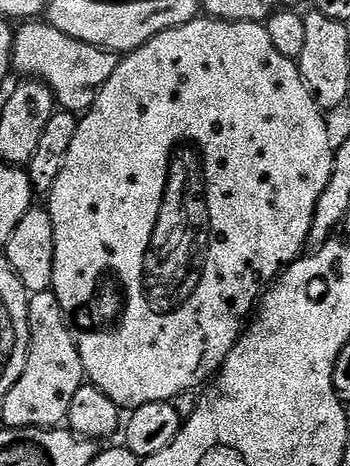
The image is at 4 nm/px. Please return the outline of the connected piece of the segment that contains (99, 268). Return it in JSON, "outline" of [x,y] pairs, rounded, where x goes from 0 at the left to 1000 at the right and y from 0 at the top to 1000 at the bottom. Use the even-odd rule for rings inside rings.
{"outline":[[[569,34],[549,49],[520,52],[517,58],[486,60],[457,75],[440,75],[411,99],[334,131],[326,163],[314,163],[314,172],[303,172],[303,180],[280,197],[263,230],[220,260],[211,303],[200,309],[200,326],[189,326],[177,369],[166,369],[166,386],[154,386],[154,403],[131,418],[131,433],[137,433],[131,448],[154,481],[154,592],[146,624],[160,633],[166,652],[177,652],[183,680],[194,685],[194,695],[206,704],[206,725],[217,732],[223,764],[240,783],[249,818],[291,841],[303,841],[303,850],[314,850],[314,858],[326,858],[326,867],[374,884],[391,880],[406,867],[489,863],[511,845],[557,839],[563,835],[557,828],[580,830],[626,796],[646,764],[669,747],[674,732],[686,727],[714,676],[734,663],[754,624],[789,603],[811,573],[834,569],[871,543],[869,526],[883,526],[903,440],[920,412],[931,412],[931,395],[943,395],[949,376],[954,303],[949,305],[946,292],[937,290],[937,262],[926,253],[934,253],[929,238],[917,236],[914,225],[897,215],[886,189],[874,189],[857,161],[854,139],[837,127],[806,120],[806,112],[794,112],[794,103],[783,103],[783,94],[771,88],[763,54],[740,47],[637,47],[620,39]]]}

